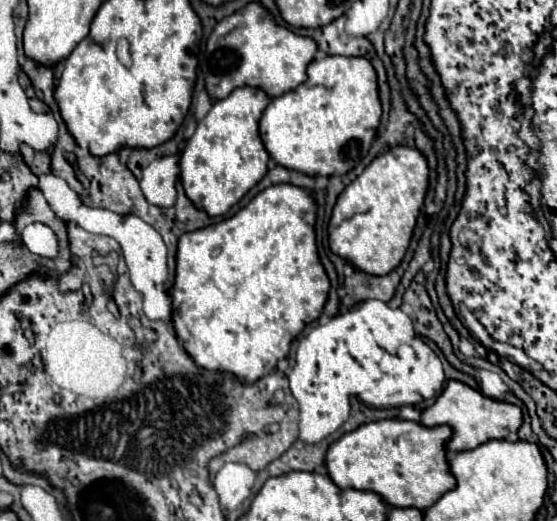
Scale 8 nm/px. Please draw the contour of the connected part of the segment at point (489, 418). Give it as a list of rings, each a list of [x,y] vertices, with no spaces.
[[[448,381],[442,395],[436,399],[436,403],[432,407],[428,407],[422,413],[422,419],[420,419],[420,423],[426,427],[436,427],[436,425],[450,425],[452,427],[454,435],[448,443],[450,451],[454,451],[454,449],[468,451],[468,449],[474,449],[490,439],[506,439],[520,429],[522,421],[524,421],[522,409],[518,405],[490,399],[462,381]]]

